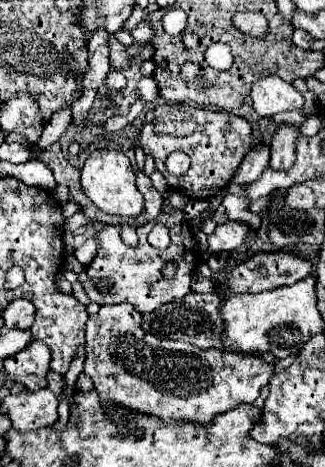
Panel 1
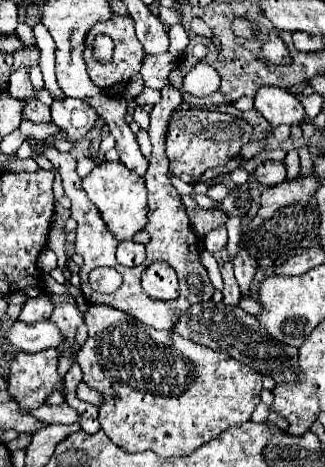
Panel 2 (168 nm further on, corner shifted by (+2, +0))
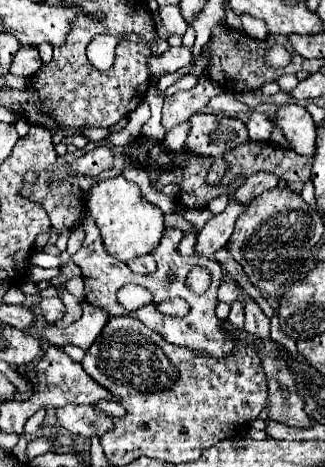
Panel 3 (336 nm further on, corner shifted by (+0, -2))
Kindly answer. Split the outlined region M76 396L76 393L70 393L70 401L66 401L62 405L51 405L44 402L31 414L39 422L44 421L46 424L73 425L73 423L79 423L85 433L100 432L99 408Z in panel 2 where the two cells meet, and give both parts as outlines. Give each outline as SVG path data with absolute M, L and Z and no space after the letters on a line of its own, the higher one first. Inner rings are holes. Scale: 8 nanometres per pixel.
M70 393L70 401L66 401L66 403L73 409L77 409L78 413L81 413L81 422L79 422L81 429L89 434L100 432L99 408L94 407L91 403L80 400L76 396L76 393Z
M44 402L31 414L39 422L44 421L46 424L73 425L73 423L81 422L81 413L78 413L77 409L73 409L66 402L62 405L51 405Z

